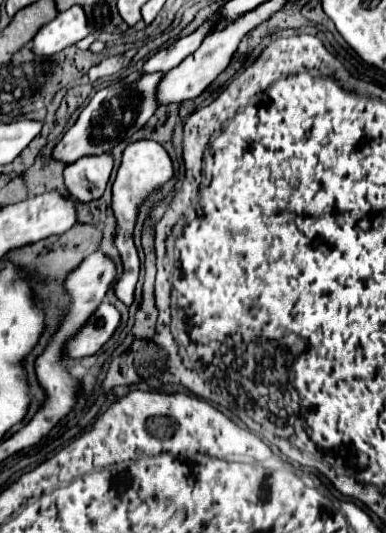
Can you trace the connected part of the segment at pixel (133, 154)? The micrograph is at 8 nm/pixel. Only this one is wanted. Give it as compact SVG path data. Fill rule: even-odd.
M141 139L141 141L127 145L127 149L123 151L121 167L117 171L117 179L113 183L113 211L117 217L117 225L119 225L115 245L123 257L123 275L115 283L115 293L125 305L133 303L135 285L139 281L139 253L137 253L137 247L133 243L133 229L135 229L139 205L143 205L143 201L153 191L157 191L161 185L165 185L171 179L173 179L173 161L161 143L151 141L151 139Z

